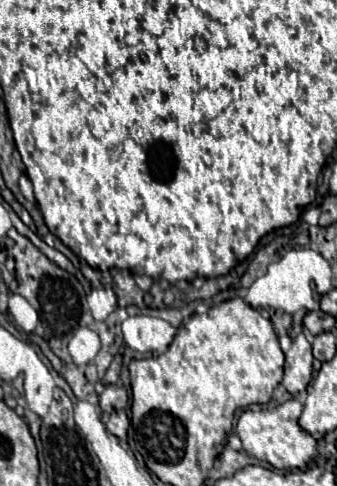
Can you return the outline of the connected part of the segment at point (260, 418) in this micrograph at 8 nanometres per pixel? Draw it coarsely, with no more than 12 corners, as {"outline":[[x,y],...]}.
{"outline":[[295,398],[245,410],[243,450],[279,470],[305,468],[317,440]]}

